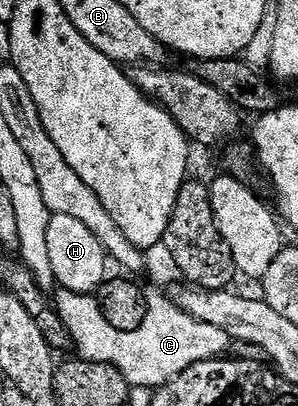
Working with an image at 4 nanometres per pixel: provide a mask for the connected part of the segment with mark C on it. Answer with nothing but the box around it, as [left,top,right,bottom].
[52,289,232,387]

